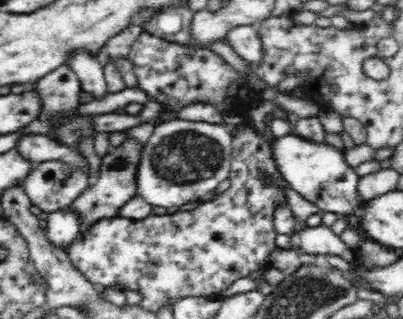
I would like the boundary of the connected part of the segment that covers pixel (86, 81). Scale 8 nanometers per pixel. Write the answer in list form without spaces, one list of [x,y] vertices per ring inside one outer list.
[[[87,50],[70,51],[65,64],[66,68],[77,74],[83,92],[90,93],[94,99],[103,99],[107,95],[104,68],[95,54],[90,54]]]

